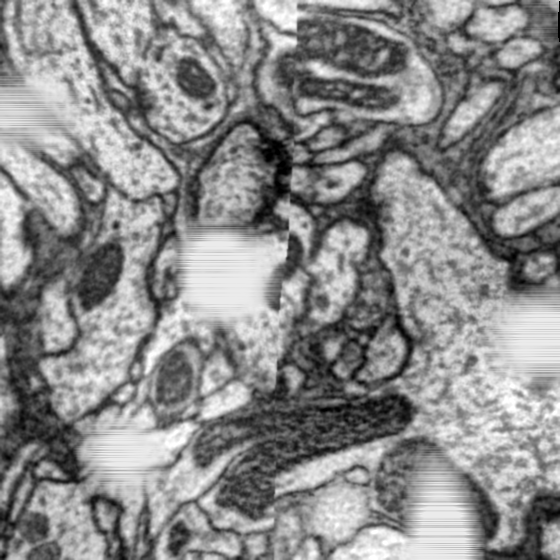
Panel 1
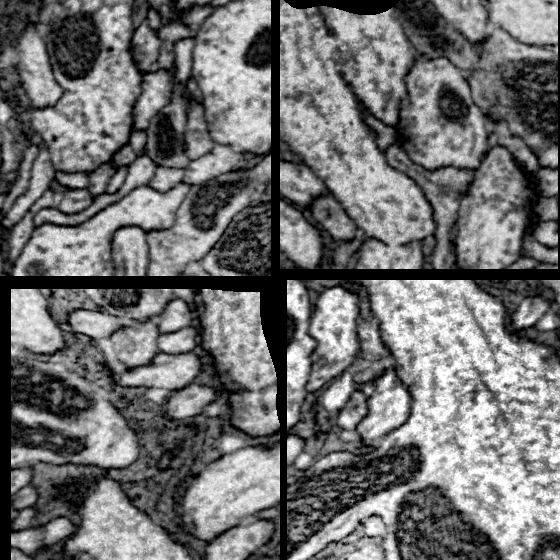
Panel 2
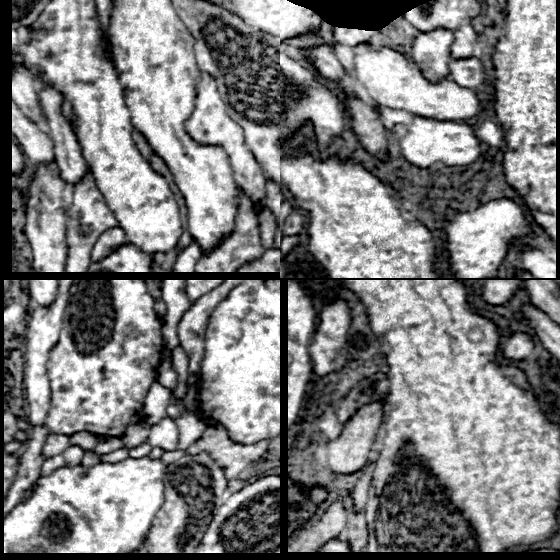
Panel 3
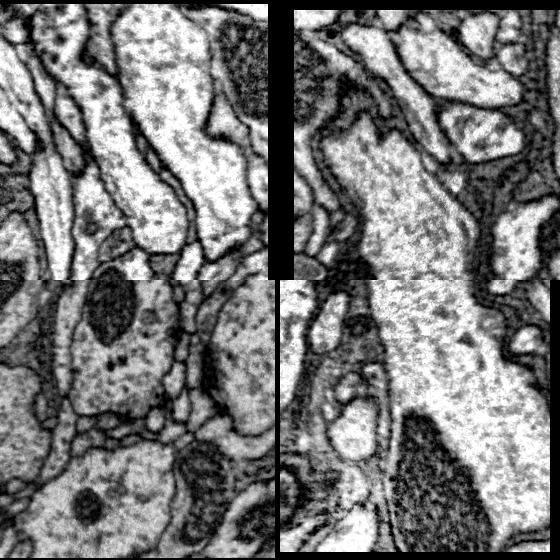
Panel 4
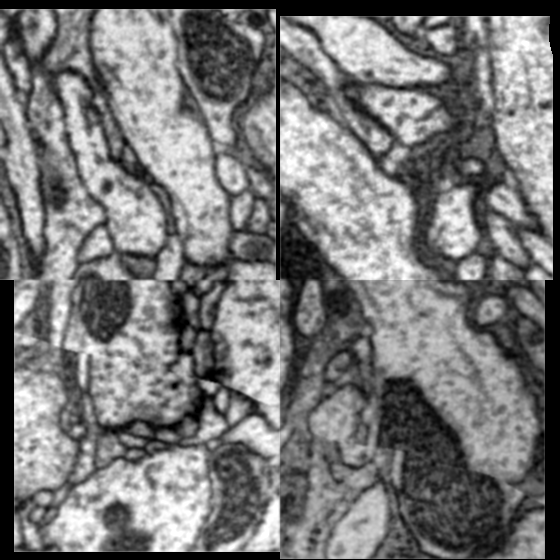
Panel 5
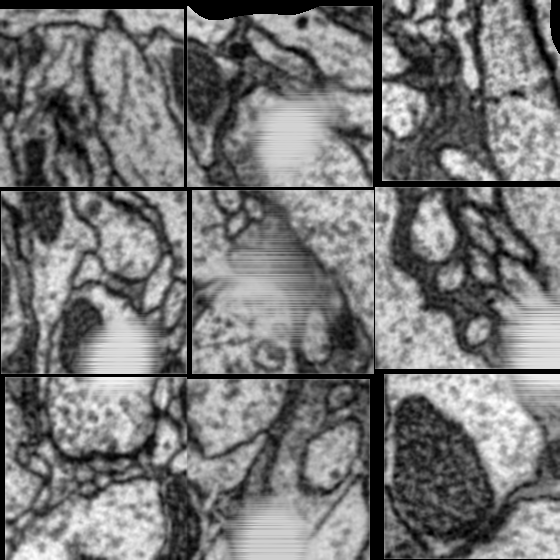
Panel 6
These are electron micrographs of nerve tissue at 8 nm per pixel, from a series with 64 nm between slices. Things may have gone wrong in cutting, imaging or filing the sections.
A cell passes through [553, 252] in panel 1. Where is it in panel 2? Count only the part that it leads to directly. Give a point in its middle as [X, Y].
[532, 309]

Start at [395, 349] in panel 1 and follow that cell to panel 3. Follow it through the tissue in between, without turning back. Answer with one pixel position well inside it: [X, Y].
[349, 453]

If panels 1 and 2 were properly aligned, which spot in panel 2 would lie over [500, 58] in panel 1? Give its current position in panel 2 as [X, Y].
[189, 403]

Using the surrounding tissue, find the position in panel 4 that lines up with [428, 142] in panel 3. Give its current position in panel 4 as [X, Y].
[479, 132]

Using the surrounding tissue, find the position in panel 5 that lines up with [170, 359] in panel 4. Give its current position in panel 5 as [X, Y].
[175, 353]

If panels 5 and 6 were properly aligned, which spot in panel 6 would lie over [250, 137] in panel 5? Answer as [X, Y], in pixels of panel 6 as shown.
[241, 161]

